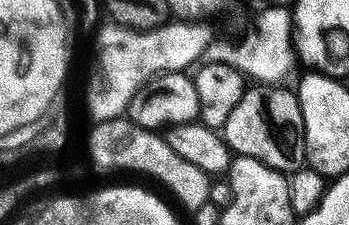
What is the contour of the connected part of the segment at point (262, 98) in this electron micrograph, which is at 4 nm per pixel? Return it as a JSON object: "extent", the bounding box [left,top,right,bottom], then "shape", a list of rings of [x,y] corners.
{"extent":[222,85,305,174],"shape":[[[277,85],[252,86],[227,118],[222,135],[235,155],[256,157],[263,164],[285,174],[305,167],[305,124],[301,104],[291,89]]]}

